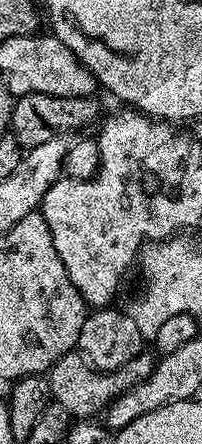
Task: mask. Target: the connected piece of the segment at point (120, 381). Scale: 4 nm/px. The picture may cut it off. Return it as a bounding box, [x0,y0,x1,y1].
[46,353,154,420]

